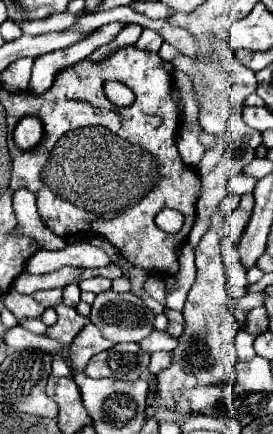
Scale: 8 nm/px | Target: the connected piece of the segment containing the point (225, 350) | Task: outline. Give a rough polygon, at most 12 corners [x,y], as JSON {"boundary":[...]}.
{"boundary":[[218,207],[196,247],[196,281],[172,365],[156,375],[180,387],[232,383],[238,363]]}

